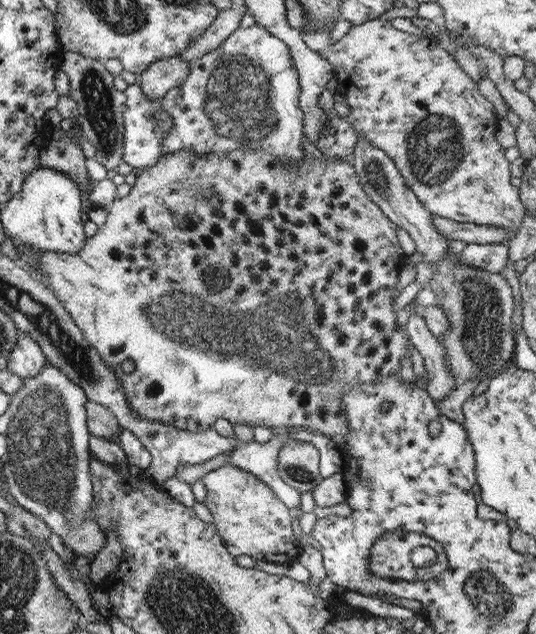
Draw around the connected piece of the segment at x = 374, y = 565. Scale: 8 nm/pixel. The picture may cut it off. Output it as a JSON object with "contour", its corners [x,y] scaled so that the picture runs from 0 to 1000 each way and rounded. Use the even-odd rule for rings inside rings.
{"contour":[[[733,834],[711,841],[698,856],[688,863],[688,902],[694,909],[701,909],[713,913],[743,913],[750,918],[799,918],[823,904],[826,897],[832,897],[834,882],[825,866],[825,861],[810,853],[804,847],[785,841],[756,839],[748,834]],[[795,861],[812,869],[813,882],[810,888],[799,891],[799,894],[772,894],[765,886],[765,869],[772,863]]]}

